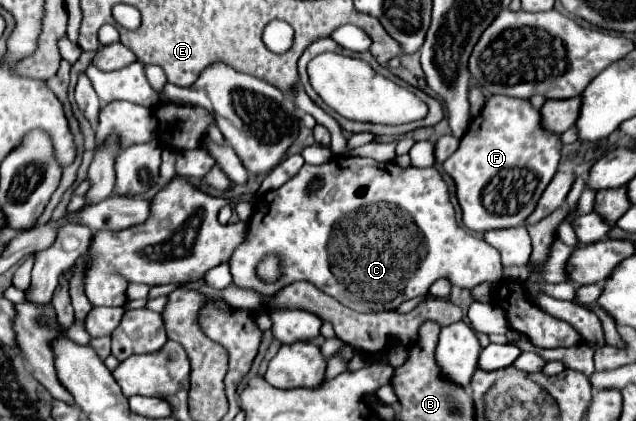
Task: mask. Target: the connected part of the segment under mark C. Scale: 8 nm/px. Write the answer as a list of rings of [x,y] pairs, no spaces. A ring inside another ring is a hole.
[[[339,155],[325,165],[303,165],[283,187],[259,197],[257,209],[249,217],[247,239],[231,255],[231,273],[237,287],[253,289],[267,297],[295,281],[309,281],[339,303],[361,313],[371,313],[385,309],[377,301],[389,301],[389,311],[395,311],[403,301],[429,293],[429,287],[441,277],[463,289],[473,289],[485,281],[497,283],[503,279],[503,265],[491,245],[455,221],[449,189],[439,171],[433,167],[399,169],[395,163]],[[313,181],[319,181],[319,189],[315,191],[309,189]],[[267,253],[279,253],[283,261],[283,277],[275,285],[259,281],[255,273],[259,259]]]

